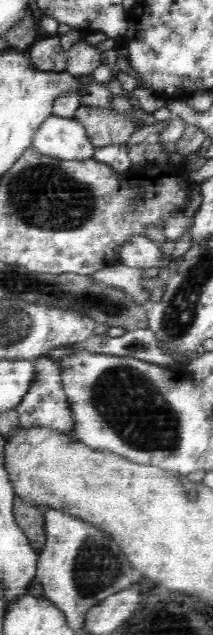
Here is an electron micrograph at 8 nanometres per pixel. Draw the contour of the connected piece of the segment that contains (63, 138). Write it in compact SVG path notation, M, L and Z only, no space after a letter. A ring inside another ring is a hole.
M48 116L36 129L32 146L41 154L59 160L87 160L92 158L94 146L89 142L85 127L77 120L67 117Z

